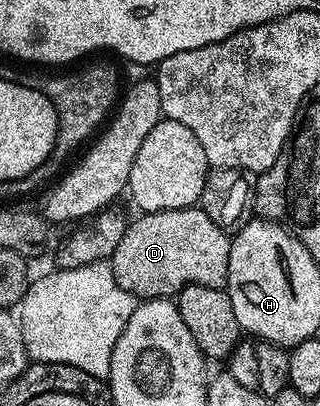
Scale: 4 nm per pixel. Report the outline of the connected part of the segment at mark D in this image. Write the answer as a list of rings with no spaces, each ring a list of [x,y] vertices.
[[[192,206],[189,208],[178,208],[177,210],[161,210],[160,212],[145,212],[136,215],[136,220],[132,219],[125,230],[125,238],[121,238],[121,242],[117,246],[117,250],[113,250],[109,261],[113,270],[113,278],[117,278],[117,284],[121,286],[121,290],[125,290],[130,296],[144,300],[161,300],[164,298],[174,298],[185,286],[190,284],[200,284],[201,286],[213,286],[214,288],[223,288],[227,283],[227,275],[229,274],[229,250],[231,249],[231,236],[221,226],[217,226],[217,222],[213,222],[213,218],[209,218],[209,214],[205,214],[202,207]]]

